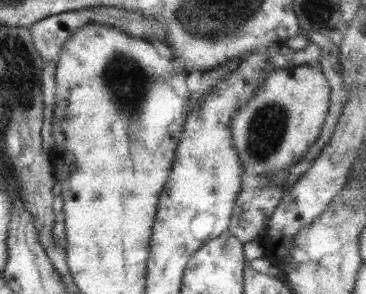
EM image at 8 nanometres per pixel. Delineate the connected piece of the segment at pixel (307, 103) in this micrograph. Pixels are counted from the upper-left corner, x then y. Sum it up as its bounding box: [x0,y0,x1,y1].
[230,64,331,176]

